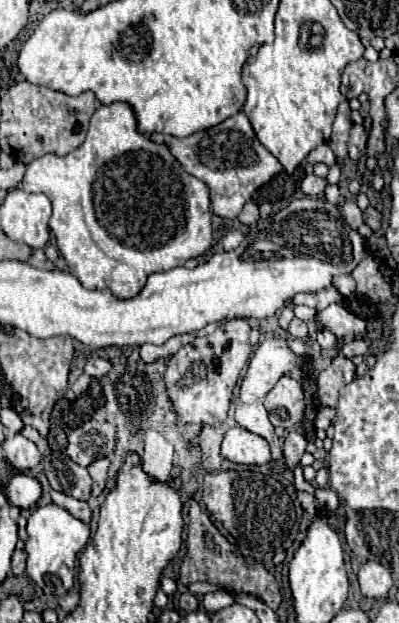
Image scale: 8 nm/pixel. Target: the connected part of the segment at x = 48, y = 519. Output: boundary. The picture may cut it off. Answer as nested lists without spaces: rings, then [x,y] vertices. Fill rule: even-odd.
[[[57,505],[37,507],[27,521],[29,541],[25,543],[27,551],[27,575],[45,591],[47,597],[65,595],[75,583],[75,563],[77,555],[85,549],[89,541],[89,525],[75,519],[69,511]],[[57,577],[57,581],[51,581]]]

